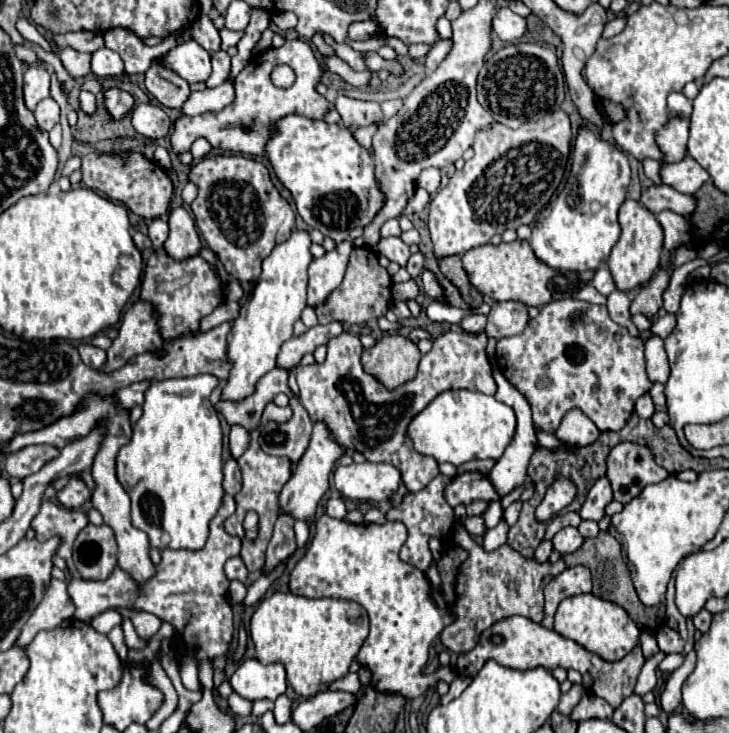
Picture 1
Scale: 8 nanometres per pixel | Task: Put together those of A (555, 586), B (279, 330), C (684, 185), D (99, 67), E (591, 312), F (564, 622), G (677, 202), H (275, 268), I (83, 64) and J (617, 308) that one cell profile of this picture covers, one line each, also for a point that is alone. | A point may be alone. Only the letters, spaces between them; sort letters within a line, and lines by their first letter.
A
B H
C
D
E
F
G
I
J

